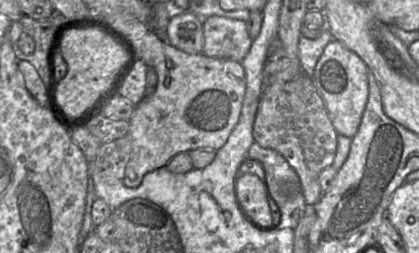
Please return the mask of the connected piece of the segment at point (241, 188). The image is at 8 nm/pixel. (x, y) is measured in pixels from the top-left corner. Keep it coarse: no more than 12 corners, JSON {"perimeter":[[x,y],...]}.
{"perimeter":[[243,174],[237,203],[260,225],[273,227],[264,184]]}

